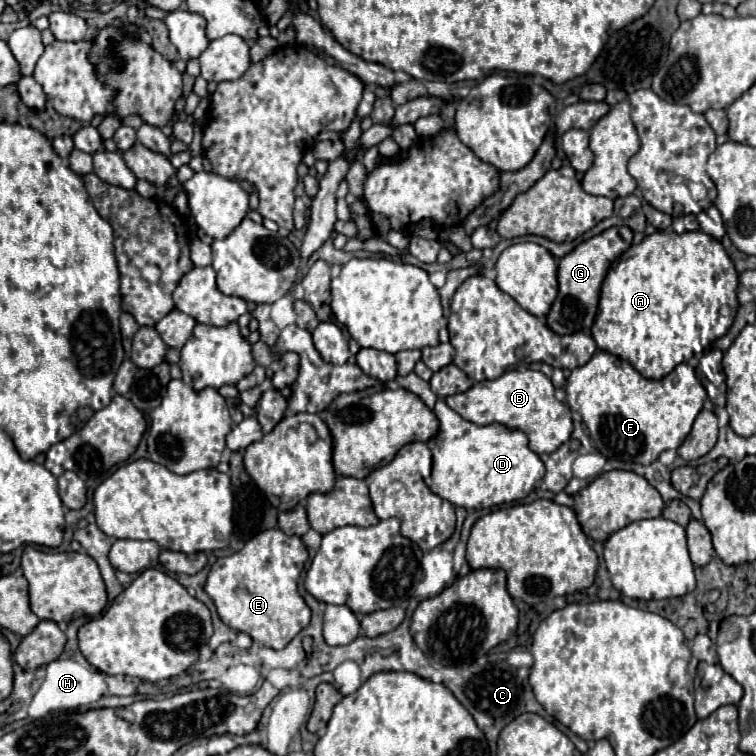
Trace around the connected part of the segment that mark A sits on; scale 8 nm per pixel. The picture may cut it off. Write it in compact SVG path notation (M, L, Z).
M665 230L665 232L655 232L651 236L645 236L637 246L631 246L627 252L623 252L615 262L613 266L609 268L603 284L601 284L601 298L599 298L599 312L597 312L597 318L591 326L591 336L595 338L597 346L603 350L603 352L609 352L617 358L623 358L627 360L641 376L645 378L653 378L653 380L661 380L663 376L667 376L675 366L687 362L691 356L695 356L704 352L704 350L715 342L715 338L721 338L729 326L733 324L733 318L735 318L735 312L737 312L737 296L735 296L735 290L737 290L737 284L739 284L739 276L735 272L735 266L731 262L731 258L727 256L727 252L723 250L721 242L713 240L709 234L705 232L685 232L685 234L675 234L671 230Z

